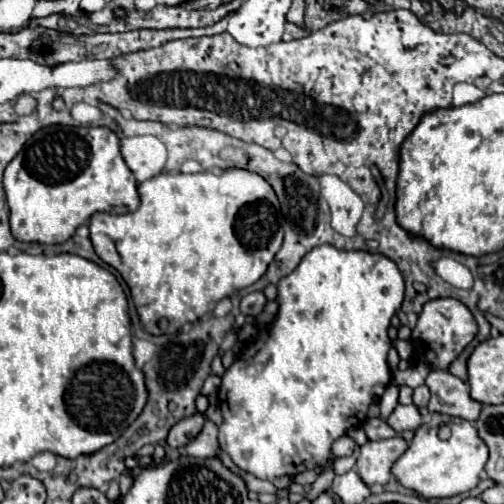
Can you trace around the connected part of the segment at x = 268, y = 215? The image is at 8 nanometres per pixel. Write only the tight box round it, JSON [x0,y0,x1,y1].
[90,168,282,334]

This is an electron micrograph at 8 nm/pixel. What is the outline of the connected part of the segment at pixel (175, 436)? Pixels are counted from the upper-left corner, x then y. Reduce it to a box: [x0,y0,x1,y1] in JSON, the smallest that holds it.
[168,414,204,448]

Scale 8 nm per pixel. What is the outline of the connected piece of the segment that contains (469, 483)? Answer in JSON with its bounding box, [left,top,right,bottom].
[392,414,488,498]

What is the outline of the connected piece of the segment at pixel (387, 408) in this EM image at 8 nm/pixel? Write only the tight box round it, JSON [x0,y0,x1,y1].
[380,384,398,420]

